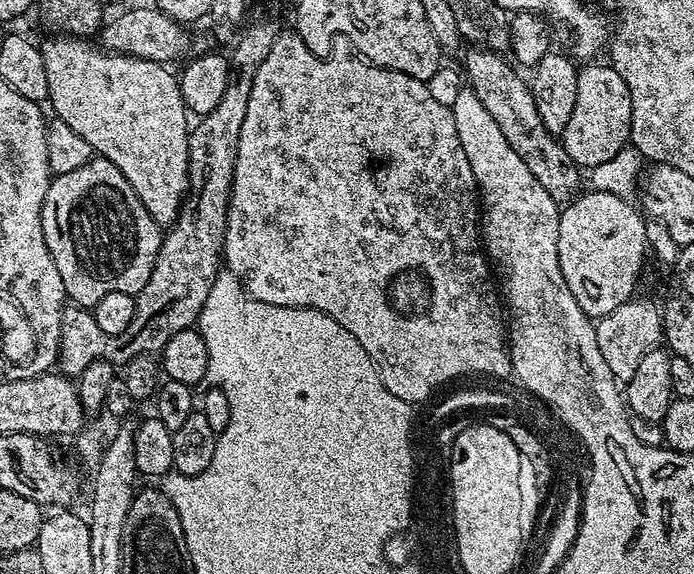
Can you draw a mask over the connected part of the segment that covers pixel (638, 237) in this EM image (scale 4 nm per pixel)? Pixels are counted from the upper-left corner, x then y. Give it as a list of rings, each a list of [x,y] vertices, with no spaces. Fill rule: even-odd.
[[[595,190],[586,192],[577,195],[575,200],[560,208],[558,266],[562,266],[562,278],[566,278],[570,294],[574,294],[574,302],[582,306],[587,316],[599,318],[610,314],[610,310],[616,309],[617,306],[622,306],[622,302],[633,299],[635,292],[632,291],[636,288],[636,279],[644,268],[644,255],[647,257],[650,252],[647,238],[650,228],[647,223],[644,224],[645,217],[635,203],[615,197],[614,194]]]

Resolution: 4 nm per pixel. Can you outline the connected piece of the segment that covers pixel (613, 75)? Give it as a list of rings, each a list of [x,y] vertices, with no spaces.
[[[588,62],[578,71],[578,98],[574,101],[574,114],[570,114],[570,122],[566,122],[566,130],[562,133],[562,143],[566,154],[574,158],[581,170],[591,170],[602,163],[610,162],[619,151],[629,147],[632,134],[632,103],[630,90],[626,90],[626,82],[622,82],[622,74],[614,70],[611,63],[596,64]]]

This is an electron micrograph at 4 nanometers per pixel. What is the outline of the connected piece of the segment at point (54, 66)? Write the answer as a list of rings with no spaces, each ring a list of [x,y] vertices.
[[[63,34],[53,36],[53,40],[43,41],[42,51],[44,61],[46,62],[46,78],[50,81],[47,103],[49,105],[52,104],[53,110],[56,111],[53,112],[55,119],[66,122],[66,126],[70,126],[70,130],[74,130],[74,134],[82,134],[82,138],[86,138],[86,142],[90,142],[93,150],[99,153],[103,159],[114,162],[114,166],[118,166],[118,170],[122,170],[126,182],[130,182],[134,194],[138,194],[142,206],[146,206],[150,218],[154,218],[156,224],[161,226],[173,224],[180,212],[180,207],[184,205],[185,195],[190,188],[188,183],[188,133],[190,131],[190,116],[184,107],[184,99],[180,93],[180,82],[177,73],[175,71],[171,72],[171,67],[162,65],[156,60],[123,56],[120,52],[105,52],[103,48],[97,46],[95,43],[89,42],[87,39],[79,36]]]

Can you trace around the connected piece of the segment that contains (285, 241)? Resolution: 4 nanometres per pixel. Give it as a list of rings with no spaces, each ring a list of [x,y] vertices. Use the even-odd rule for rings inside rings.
[[[295,30],[281,31],[254,78],[250,106],[246,106],[246,122],[242,122],[242,138],[238,138],[232,205],[228,207],[222,257],[227,271],[239,278],[243,291],[253,300],[274,306],[317,308],[334,318],[341,328],[350,330],[350,334],[358,338],[359,345],[380,369],[381,380],[387,390],[413,406],[419,405],[419,400],[426,399],[439,384],[448,384],[459,376],[511,377],[512,353],[506,343],[502,296],[492,285],[490,262],[482,249],[476,179],[474,170],[470,170],[466,150],[462,150],[458,129],[454,127],[451,107],[439,103],[430,94],[427,83],[410,78],[410,74],[380,68],[363,58],[323,60],[316,54],[304,45]]]

